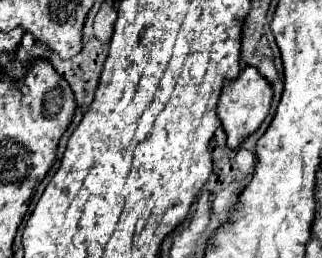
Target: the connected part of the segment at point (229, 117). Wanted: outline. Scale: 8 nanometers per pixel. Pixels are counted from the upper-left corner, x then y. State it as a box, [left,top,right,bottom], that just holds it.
[217,67,273,149]

